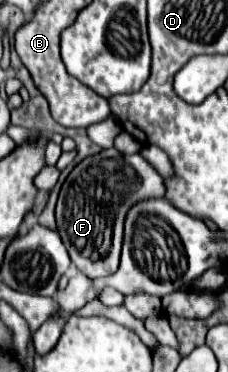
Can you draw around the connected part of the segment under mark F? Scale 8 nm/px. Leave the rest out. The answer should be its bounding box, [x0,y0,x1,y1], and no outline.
[56,147,164,277]

